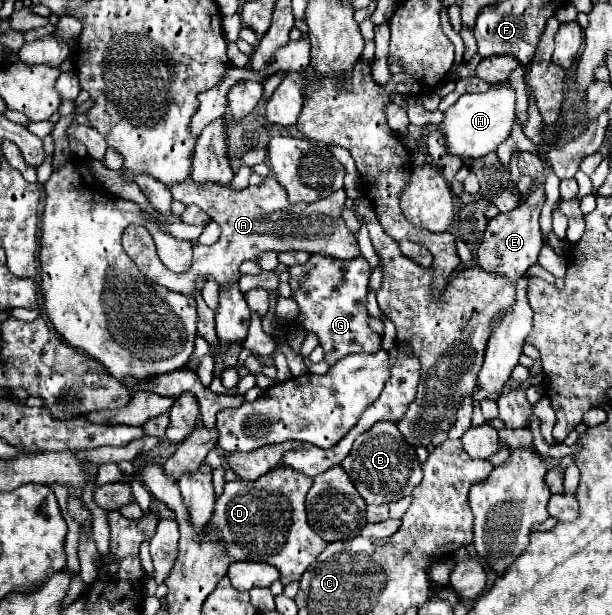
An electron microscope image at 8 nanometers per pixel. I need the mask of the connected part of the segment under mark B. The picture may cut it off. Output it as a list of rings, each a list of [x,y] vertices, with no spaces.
[[[378,421],[368,431],[358,435],[352,451],[340,463],[340,467],[348,473],[352,485],[364,497],[364,501],[372,505],[400,501],[402,497],[408,497],[412,489],[422,481],[422,469],[416,451],[406,443],[396,423],[392,421]]]

